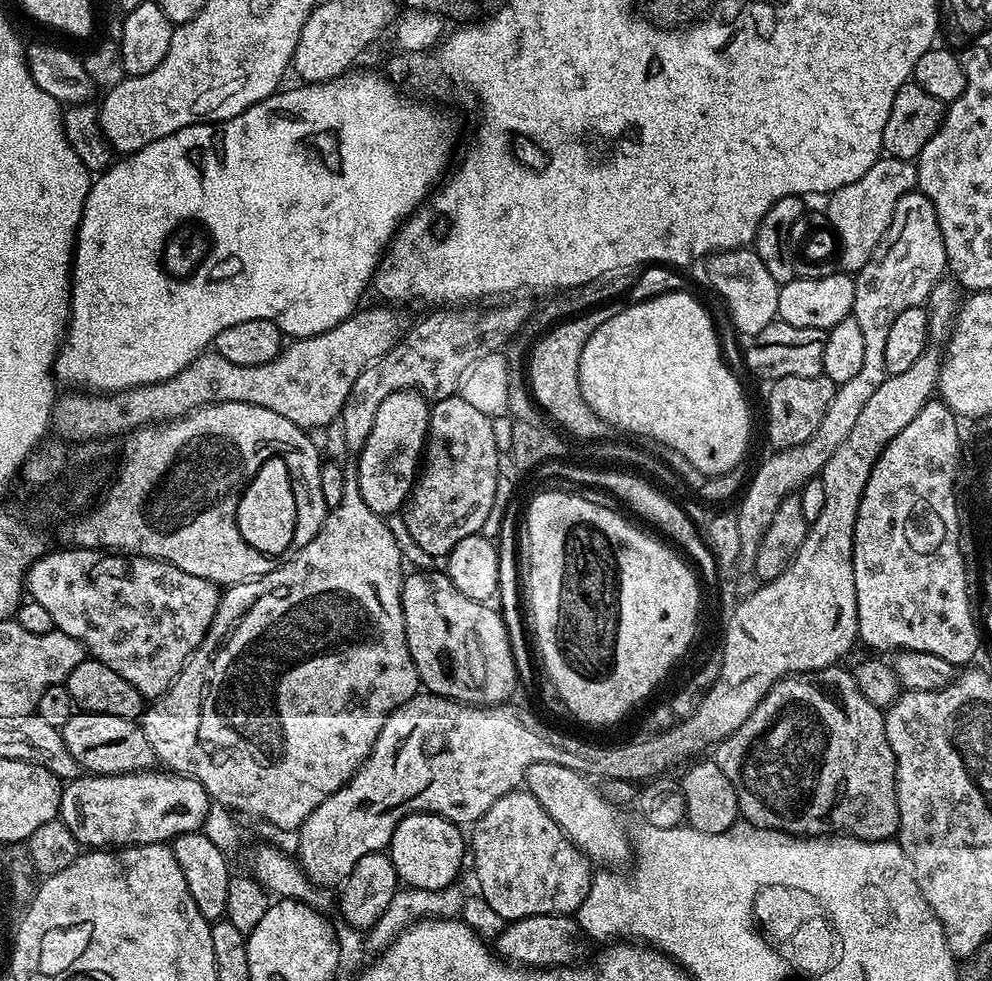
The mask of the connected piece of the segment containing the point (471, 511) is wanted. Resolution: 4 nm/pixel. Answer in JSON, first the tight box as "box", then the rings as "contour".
{"box":[402,394,502,557],"contour":[[[460,394],[431,405],[422,467],[402,513],[411,537],[432,557],[447,557],[462,538],[477,535],[490,515],[502,457],[502,452],[496,449],[492,425],[491,416],[470,406]]]}

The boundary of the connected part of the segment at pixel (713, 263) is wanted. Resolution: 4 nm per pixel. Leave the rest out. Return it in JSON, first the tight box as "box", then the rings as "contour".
{"box":[707,247,780,338],"contour":[[[751,247],[735,248],[729,252],[717,252],[707,257],[708,280],[712,288],[724,299],[732,324],[745,338],[757,336],[778,317],[780,284],[766,270],[766,262]]]}

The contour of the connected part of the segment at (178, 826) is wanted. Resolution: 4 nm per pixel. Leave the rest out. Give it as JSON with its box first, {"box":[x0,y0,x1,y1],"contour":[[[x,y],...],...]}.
{"box":[58,770,209,850],"contour":[[[160,770],[123,776],[84,774],[63,785],[58,819],[85,849],[108,850],[113,846],[163,844],[187,832],[199,832],[209,807],[206,789],[188,776],[165,774]]]}

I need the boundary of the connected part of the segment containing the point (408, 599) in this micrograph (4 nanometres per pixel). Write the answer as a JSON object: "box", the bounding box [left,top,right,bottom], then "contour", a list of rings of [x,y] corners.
{"box":[400,570,518,706],"contour":[[[412,570],[403,577],[400,586],[400,601],[404,615],[406,642],[410,658],[420,675],[420,683],[434,696],[458,700],[461,704],[495,706],[513,699],[512,691],[518,688],[515,660],[511,654],[507,628],[501,613],[487,603],[471,600],[454,586],[443,571]]]}

